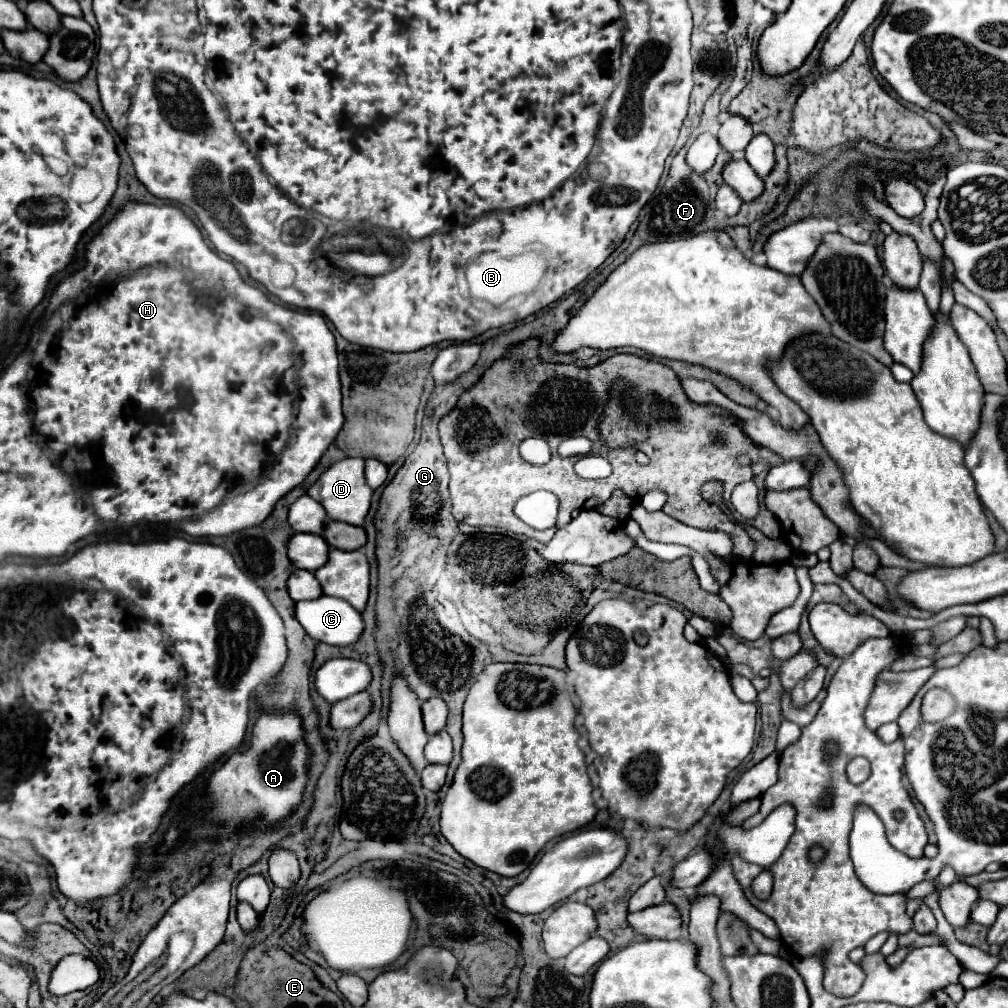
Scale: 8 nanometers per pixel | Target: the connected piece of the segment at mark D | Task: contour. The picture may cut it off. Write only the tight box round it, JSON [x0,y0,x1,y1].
[308,459,372,525]

